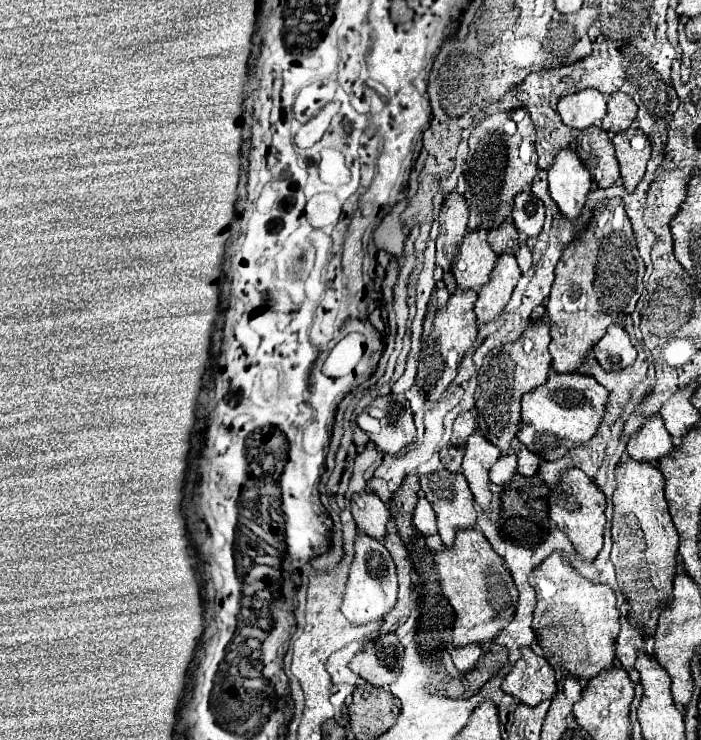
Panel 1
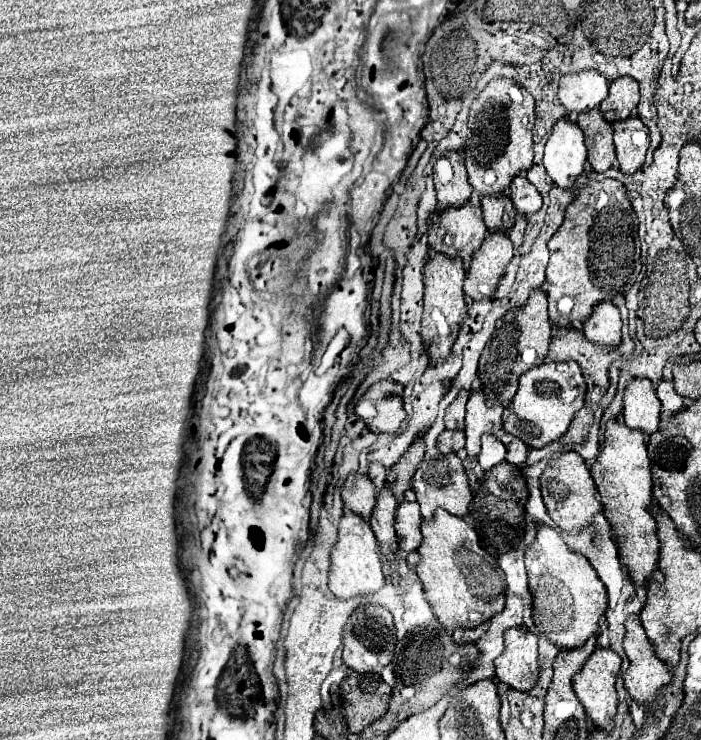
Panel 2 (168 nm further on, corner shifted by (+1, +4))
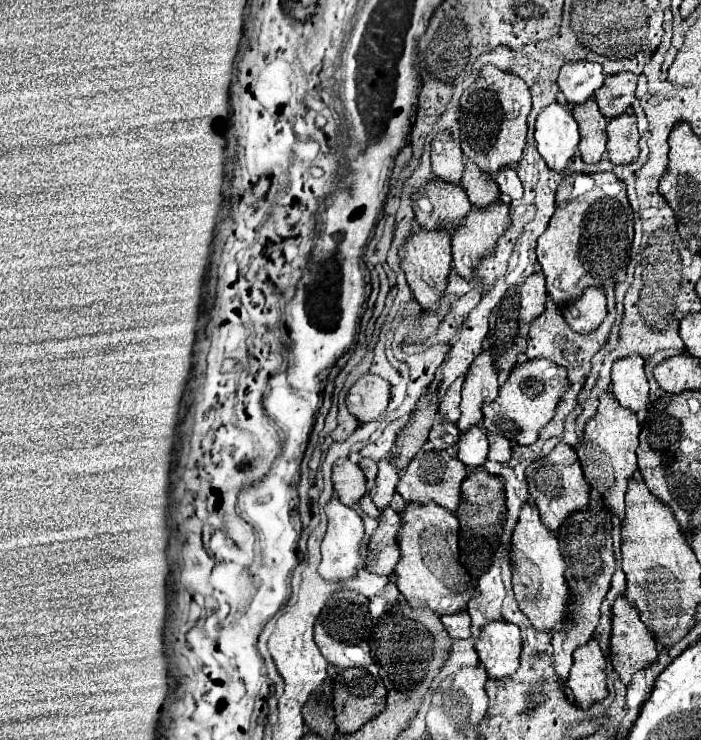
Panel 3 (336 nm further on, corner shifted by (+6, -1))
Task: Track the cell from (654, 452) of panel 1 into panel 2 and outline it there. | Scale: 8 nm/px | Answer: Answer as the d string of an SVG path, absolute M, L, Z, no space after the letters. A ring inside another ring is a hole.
M635 377L627 383L623 395L623 417L631 429L641 429L651 435L659 429L661 401L655 395L655 387L649 379Z

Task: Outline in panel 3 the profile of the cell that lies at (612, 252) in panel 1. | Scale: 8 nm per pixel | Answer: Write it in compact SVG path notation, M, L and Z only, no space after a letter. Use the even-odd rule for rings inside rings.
M604 172L604 174L594 174L594 186L586 194L580 194L572 198L572 188L574 188L576 174L570 176L566 174L562 184L558 186L556 192L556 212L546 228L546 232L538 238L538 262L542 266L542 272L546 276L546 290L548 296L554 300L556 306L568 306L574 304L586 288L604 288L604 282L624 282L626 278L626 266L630 262L630 248L634 240L634 216L632 208L626 198L626 184L622 184L614 174Z

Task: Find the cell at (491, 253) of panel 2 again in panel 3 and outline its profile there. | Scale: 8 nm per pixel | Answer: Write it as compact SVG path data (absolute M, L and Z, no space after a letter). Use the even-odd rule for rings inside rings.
M504 202L494 204L494 208L472 210L470 216L466 216L466 224L462 224L462 228L458 228L458 232L452 232L452 256L454 256L452 264L454 264L454 270L458 272L458 276L464 278L466 282L474 280L474 268L478 266L478 262L496 250L500 236L510 226L508 212L510 212L510 206L506 206Z

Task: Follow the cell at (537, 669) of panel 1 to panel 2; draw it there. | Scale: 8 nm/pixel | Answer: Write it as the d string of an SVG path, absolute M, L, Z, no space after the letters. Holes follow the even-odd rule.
M511 627L505 635L503 655L495 659L495 675L513 689L529 691L539 677L537 635L523 627Z

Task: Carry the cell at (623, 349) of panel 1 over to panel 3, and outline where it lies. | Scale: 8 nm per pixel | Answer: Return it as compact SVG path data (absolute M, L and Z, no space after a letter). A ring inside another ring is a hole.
M592 288L574 304L574 308L564 308L564 318L570 324L570 328L578 334L590 334L594 332L602 320L606 318L606 296L600 288Z

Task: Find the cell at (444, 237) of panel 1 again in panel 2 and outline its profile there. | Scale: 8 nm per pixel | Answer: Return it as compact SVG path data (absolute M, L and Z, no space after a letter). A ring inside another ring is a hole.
M461 151L439 157L433 173L439 207L461 207L471 197L471 185L467 183L467 171L463 167Z

